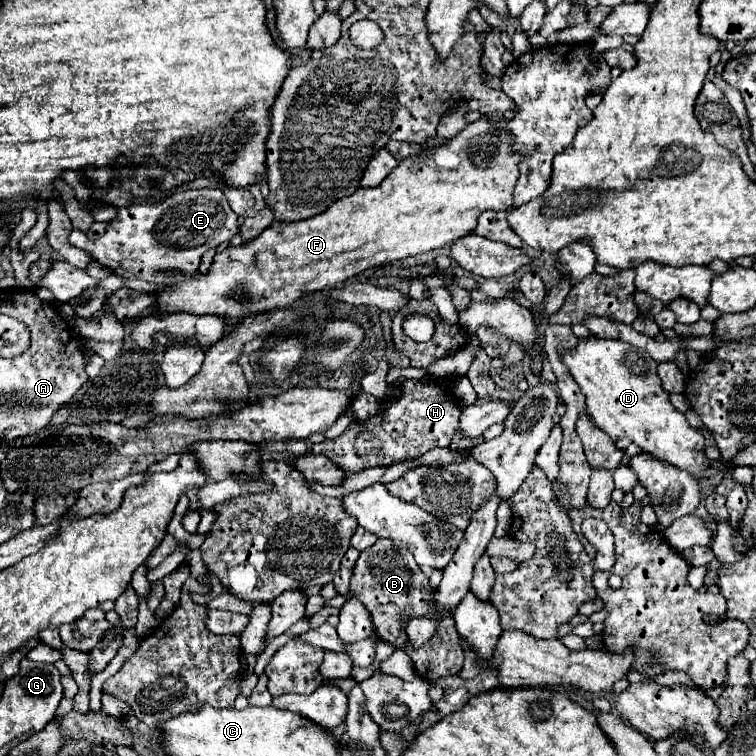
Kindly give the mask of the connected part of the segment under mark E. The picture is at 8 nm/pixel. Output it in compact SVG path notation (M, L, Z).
M186 190L156 204L124 206L98 240L88 240L80 230L72 230L68 242L84 248L100 264L126 264L126 272L136 272L140 280L152 280L156 272L178 268L196 274L202 254L238 232L238 216L232 212L222 190Z

